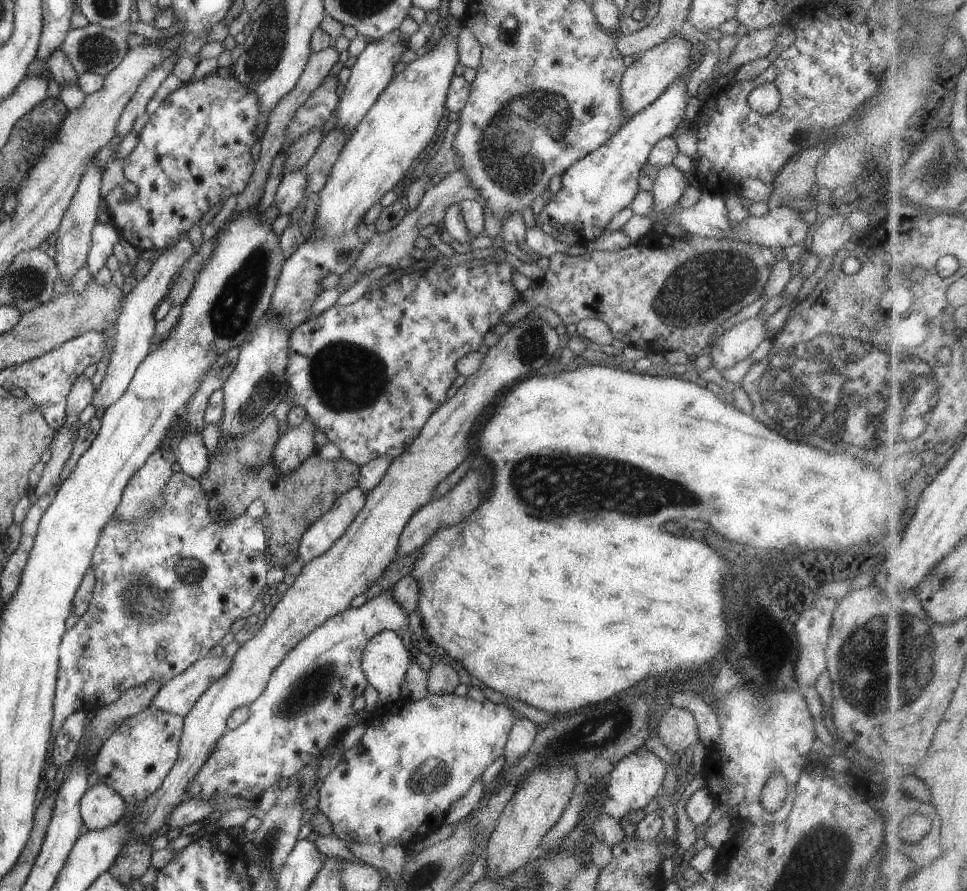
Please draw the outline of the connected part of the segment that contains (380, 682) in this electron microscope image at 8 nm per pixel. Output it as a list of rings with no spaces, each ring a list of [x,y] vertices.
[[[392,630],[375,633],[363,647],[361,670],[378,694],[378,706],[387,706],[400,698],[400,684],[413,656]]]

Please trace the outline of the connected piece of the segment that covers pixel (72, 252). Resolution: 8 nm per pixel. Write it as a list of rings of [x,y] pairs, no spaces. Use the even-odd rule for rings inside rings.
[[[94,159],[91,160],[83,176],[81,176],[76,191],[64,210],[53,235],[52,244],[55,247],[55,253],[52,259],[56,262],[57,276],[61,276],[65,284],[67,284],[68,290],[70,282],[85,267],[88,250],[90,249],[90,234],[93,225],[96,223],[95,216],[100,208],[99,201],[102,201],[101,196],[99,196],[101,175],[102,168],[94,162]]]

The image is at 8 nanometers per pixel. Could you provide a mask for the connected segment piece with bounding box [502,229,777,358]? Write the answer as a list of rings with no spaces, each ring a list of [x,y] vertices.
[[[652,229],[616,251],[590,249],[578,257],[557,253],[550,254],[547,260],[548,268],[535,290],[516,292],[514,306],[502,316],[502,322],[513,323],[523,319],[532,307],[547,306],[564,326],[596,318],[607,325],[612,338],[621,340],[627,347],[661,354],[683,350],[691,358],[702,353],[717,326],[761,296],[770,270],[777,262],[775,251],[753,243],[695,236],[681,239]]]

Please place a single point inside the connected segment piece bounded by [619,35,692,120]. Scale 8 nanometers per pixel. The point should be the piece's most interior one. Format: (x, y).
(649, 74)

